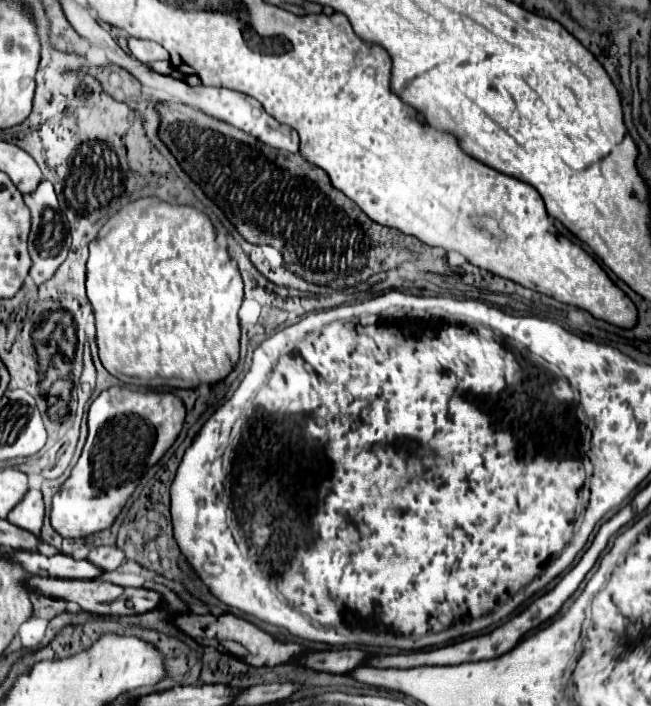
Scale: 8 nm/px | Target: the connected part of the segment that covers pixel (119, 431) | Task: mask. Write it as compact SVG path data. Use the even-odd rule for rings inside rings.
M114 385L106 391L102 391L90 405L87 417L88 435L82 450L82 457L74 465L70 477L64 481L64 485L58 489L58 493L52 499L52 511L50 511L50 523L62 537L86 537L96 531L108 529L120 509L124 507L126 499L134 493L136 483L144 475L146 467L158 463L158 459L166 453L166 449L176 441L186 409L182 411L182 399L174 395L172 391L164 389L148 389L148 391L136 391L124 385Z

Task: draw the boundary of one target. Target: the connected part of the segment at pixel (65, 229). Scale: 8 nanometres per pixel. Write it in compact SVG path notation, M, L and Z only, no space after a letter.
M42 179L32 193L24 193L24 203L26 203L26 207L30 209L30 215L32 215L32 229L30 229L30 237L28 237L28 253L30 253L30 259L32 259L30 277L36 283L42 283L48 277L52 277L52 273L66 259L68 247L70 247L70 227L68 227L66 215L60 209L54 187L48 179Z

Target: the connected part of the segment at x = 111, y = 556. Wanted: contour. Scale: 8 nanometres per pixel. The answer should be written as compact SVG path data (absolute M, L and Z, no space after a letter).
M116 545L96 547L90 551L88 559L92 559L92 563L100 563L100 567L104 567L104 571L114 571L126 561L124 551L120 551L120 547L116 547Z

